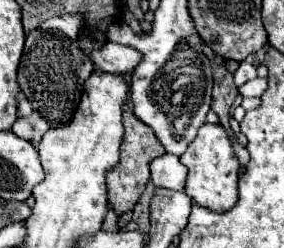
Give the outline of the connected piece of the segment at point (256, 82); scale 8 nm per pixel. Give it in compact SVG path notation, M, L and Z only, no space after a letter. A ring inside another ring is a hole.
M255 77L251 81L247 81L245 85L239 87L239 93L243 97L261 97L267 89L267 79L265 77Z

